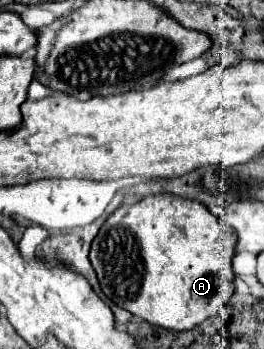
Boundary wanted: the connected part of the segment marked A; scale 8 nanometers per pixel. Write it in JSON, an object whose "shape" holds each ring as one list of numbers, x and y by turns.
{"shape":[[157,193,157,195,149,195,145,197,143,201,135,203,135,205,121,205,105,223,103,227,99,229,99,233,95,235,93,243,91,243,91,253,89,253,89,259,91,259,91,265,97,273,97,279,99,279,99,285,101,285,101,291,107,295,107,299,111,299,113,303,117,303,121,309,129,311,131,315,147,321,149,325,157,325,157,327,163,327,163,329,169,329,169,331,189,331,197,325,201,325,205,319,209,319,211,315,215,315,233,295,233,267,231,267,231,261,233,261,233,245,235,245,235,233,221,221,217,219,205,205,197,203,197,201,189,201,189,199,179,199,179,197,173,197,169,193]]}

